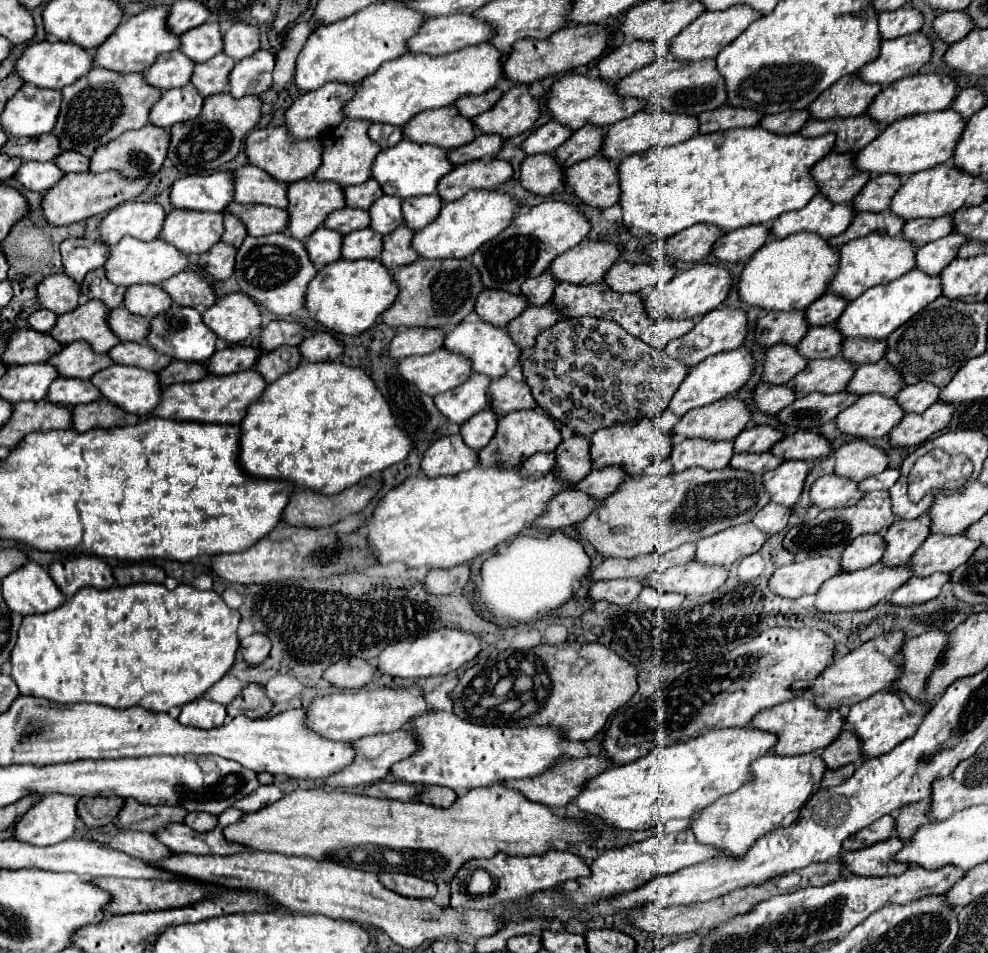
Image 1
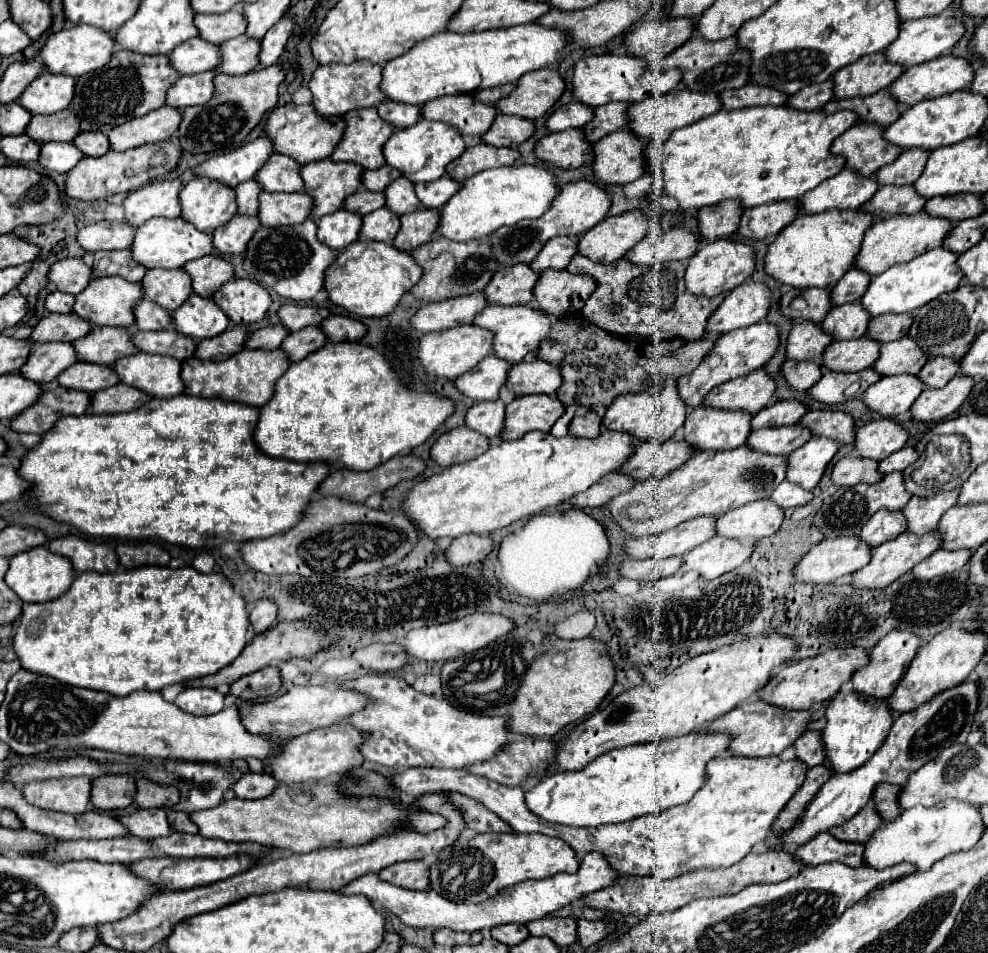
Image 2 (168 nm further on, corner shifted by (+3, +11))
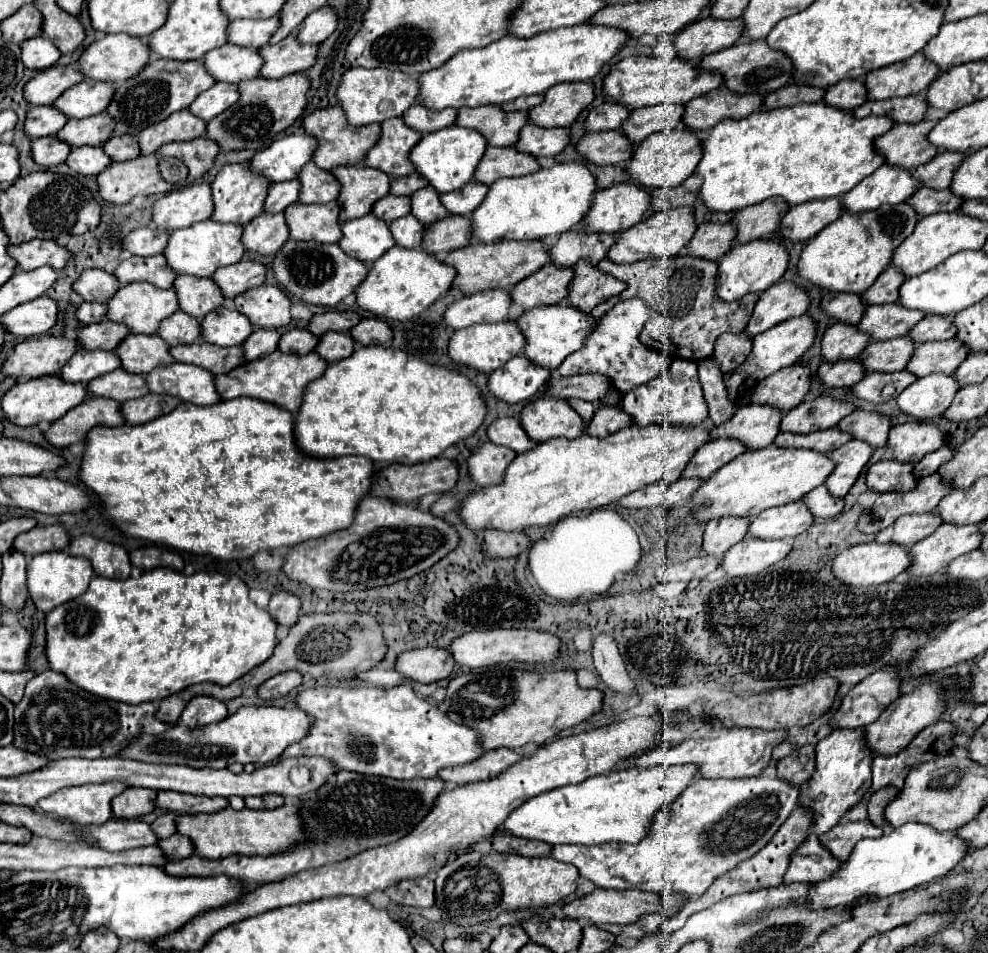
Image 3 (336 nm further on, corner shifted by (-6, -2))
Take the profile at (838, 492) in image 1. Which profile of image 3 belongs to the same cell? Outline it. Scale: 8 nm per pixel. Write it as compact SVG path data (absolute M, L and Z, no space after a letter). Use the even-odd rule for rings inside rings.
M878 461L866 473L866 485L878 493L904 493L916 487L916 477L912 475L914 463L898 461Z

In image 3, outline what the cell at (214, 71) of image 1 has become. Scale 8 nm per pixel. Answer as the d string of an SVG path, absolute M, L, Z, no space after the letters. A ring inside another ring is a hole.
M288 35L282 43L264 45L258 53L264 59L264 65L258 73L262 79L280 79L290 73L304 71L314 65L318 45L300 45L294 35Z

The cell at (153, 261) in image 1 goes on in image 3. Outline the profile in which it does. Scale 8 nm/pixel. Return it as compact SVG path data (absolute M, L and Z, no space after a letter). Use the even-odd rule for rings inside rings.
M200 221L186 229L176 229L170 233L164 257L170 269L174 269L178 275L192 275L192 273L208 273L200 277L210 277L218 267L226 267L232 263L238 263L244 255L242 243L240 243L242 227L232 223L216 223L216 221Z

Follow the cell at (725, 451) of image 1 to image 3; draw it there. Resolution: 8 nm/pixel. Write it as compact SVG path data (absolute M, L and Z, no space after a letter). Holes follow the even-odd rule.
M738 405L734 415L710 429L712 439L742 439L746 449L764 449L778 435L782 413L768 405Z

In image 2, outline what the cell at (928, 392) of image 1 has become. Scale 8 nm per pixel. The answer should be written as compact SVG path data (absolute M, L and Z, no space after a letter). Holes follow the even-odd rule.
M933 358L925 364L925 368L919 372L919 378L929 388L943 388L951 378L955 378L961 370L961 362L955 358Z

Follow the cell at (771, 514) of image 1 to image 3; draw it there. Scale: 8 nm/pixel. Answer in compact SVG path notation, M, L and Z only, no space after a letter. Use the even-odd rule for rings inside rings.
M816 487L814 491L810 491L810 495L802 497L800 499L802 503L806 503L806 507L810 507L810 513L816 517L816 519L830 519L830 517L836 517L840 511L842 511L842 499L836 499L832 497L826 487Z

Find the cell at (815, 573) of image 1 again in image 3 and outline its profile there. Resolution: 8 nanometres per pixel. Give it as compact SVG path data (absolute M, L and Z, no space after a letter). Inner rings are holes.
M860 543L850 549L844 549L834 561L832 561L832 575L850 587L868 587L868 585L880 585L886 581L892 581L896 575L900 575L910 565L908 549L898 547L894 543Z

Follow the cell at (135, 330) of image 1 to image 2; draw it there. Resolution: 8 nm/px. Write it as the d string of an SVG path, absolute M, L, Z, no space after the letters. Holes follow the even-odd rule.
M143 300L141 304L135 306L135 326L139 330L165 330L167 326L171 326L173 318L169 316L171 312L161 308L159 304L151 302L151 300Z

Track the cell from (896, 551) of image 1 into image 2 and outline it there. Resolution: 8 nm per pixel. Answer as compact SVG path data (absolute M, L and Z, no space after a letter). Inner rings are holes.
M959 488L937 492L931 498L913 496L909 504L903 508L903 514L909 522L909 530L915 534L925 534L927 530L929 532L935 530L941 520L941 514L945 514L951 506L955 506L957 494L959 494Z

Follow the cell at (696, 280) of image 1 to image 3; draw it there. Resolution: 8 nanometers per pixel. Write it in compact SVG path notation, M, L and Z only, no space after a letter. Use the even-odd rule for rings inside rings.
M758 239L758 241L744 243L744 245L736 245L718 261L716 295L718 299L730 303L748 293L762 293L784 275L786 265L788 265L788 253L780 241Z

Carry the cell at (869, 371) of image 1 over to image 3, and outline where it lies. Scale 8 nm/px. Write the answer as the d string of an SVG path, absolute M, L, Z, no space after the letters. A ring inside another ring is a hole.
M928 341L914 349L906 371L912 371L914 377L926 377L930 373L952 375L958 365L968 357L968 349L956 341Z

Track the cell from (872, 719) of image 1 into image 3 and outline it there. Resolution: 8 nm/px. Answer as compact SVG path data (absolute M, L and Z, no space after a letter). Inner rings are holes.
M834 729L828 737L824 737L816 745L816 773L808 781L806 787L800 791L798 803L804 805L810 801L810 805L804 805L814 811L814 833L826 833L832 829L838 819L860 799L866 795L870 789L870 779L872 779L872 763L874 755L862 747L862 731L864 729Z

